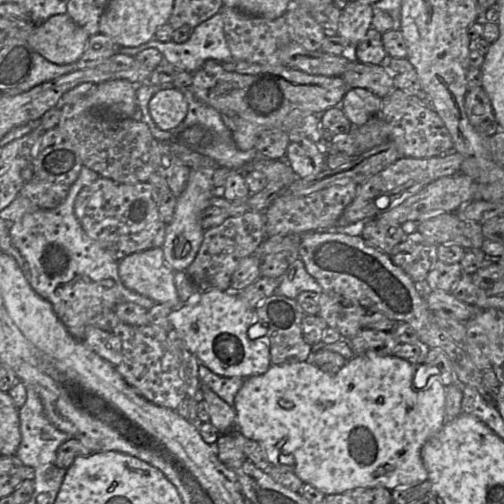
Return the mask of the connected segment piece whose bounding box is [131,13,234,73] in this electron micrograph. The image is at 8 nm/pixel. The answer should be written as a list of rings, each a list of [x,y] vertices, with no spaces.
[[[216,13],[211,18],[207,19],[206,21],[194,27],[190,38],[184,43],[175,43],[173,41],[161,42],[155,39],[152,39],[144,44],[141,44],[140,46],[131,47],[131,48],[136,49],[142,46],[146,46],[147,49],[148,48],[158,49],[162,53],[164,59],[167,60],[169,63],[173,64],[179,71],[184,70],[191,73],[194,73],[195,71],[201,69],[204,63],[209,59],[221,60],[225,62],[234,61],[231,55],[231,52],[229,50],[229,47],[227,45],[226,39],[225,39],[224,29],[223,29],[223,20],[220,13]]]

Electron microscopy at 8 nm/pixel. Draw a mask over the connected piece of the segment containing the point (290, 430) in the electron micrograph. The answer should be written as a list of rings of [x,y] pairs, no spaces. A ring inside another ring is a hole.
[[[373,351],[355,355],[336,374],[327,374],[308,361],[274,364],[265,373],[246,378],[237,392],[234,401],[236,430],[246,438],[258,442],[272,465],[293,472],[303,483],[311,484],[325,495],[340,494],[359,487],[384,487],[391,491],[398,486],[421,483],[428,479],[421,458],[421,449],[445,424],[446,387],[441,381],[440,374],[429,374],[430,372],[426,364],[414,365],[397,356],[381,356]]]

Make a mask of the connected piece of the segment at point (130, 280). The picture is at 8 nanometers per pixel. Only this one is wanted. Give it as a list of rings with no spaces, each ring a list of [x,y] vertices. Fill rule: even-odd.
[[[162,247],[132,253],[119,261],[119,276],[131,291],[156,303],[179,309],[179,296],[174,284],[175,271],[165,260]]]

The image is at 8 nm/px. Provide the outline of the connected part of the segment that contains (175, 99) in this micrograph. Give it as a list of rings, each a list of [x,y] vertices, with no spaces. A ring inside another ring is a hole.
[[[165,88],[152,97],[149,102],[149,111],[160,129],[175,131],[187,116],[188,101],[181,89]]]

